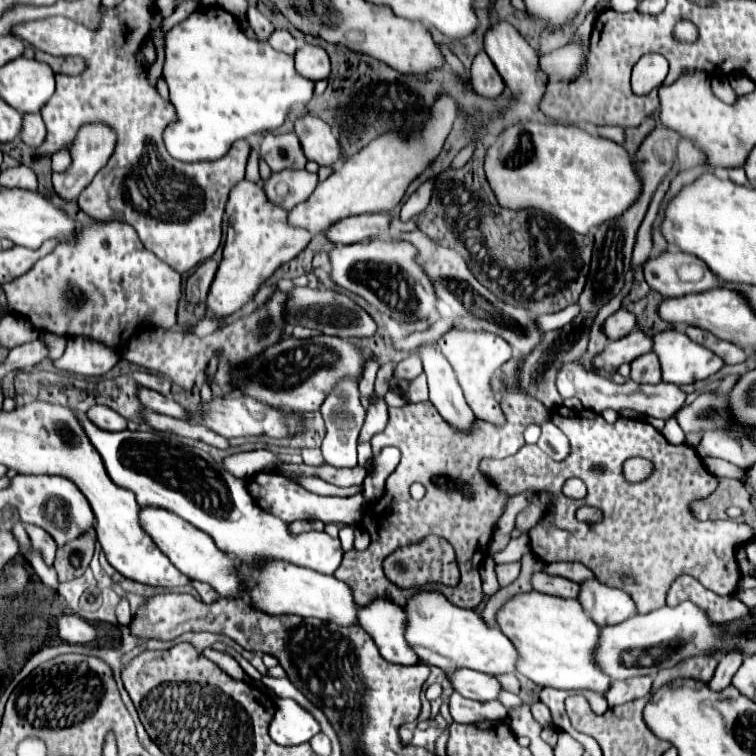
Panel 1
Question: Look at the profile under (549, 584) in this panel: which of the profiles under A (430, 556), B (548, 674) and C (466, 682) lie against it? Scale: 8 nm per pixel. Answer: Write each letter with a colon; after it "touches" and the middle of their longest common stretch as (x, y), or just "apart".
A: apart
B: touches (553, 595)
C: apart

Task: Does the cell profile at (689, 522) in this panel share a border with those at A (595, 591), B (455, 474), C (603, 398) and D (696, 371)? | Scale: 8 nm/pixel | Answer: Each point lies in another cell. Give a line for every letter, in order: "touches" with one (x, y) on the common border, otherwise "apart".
A: touches (619, 589)
B: touches (488, 479)
C: touches (592, 410)
D: apart

